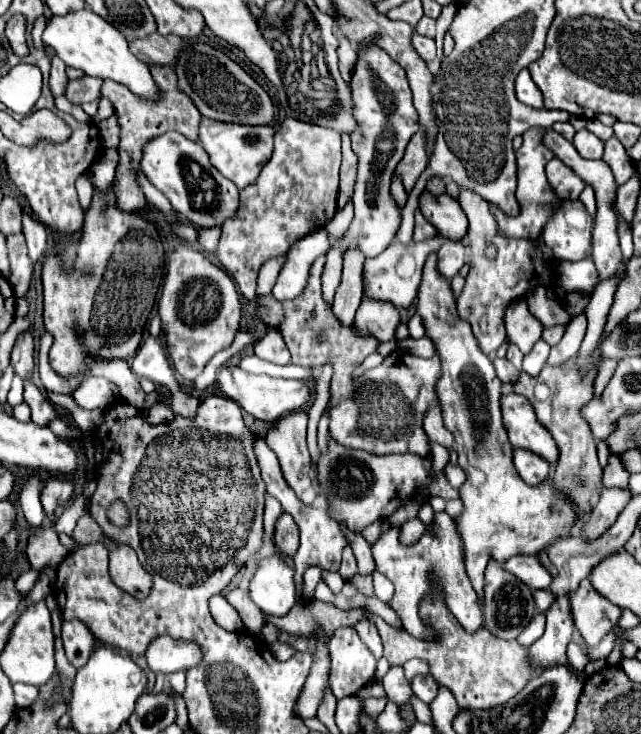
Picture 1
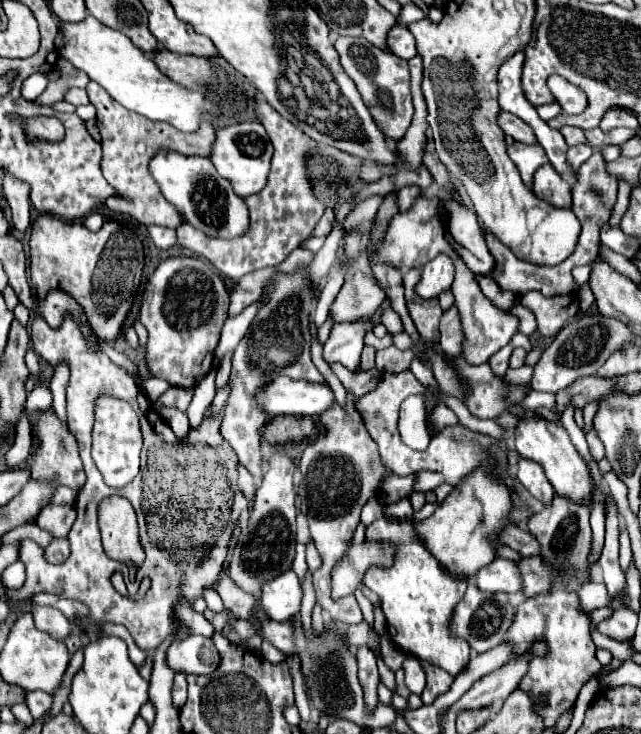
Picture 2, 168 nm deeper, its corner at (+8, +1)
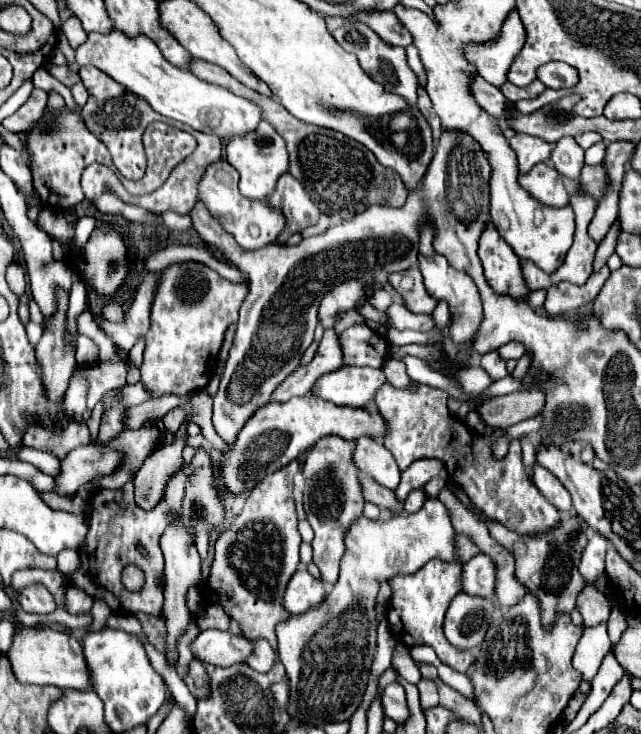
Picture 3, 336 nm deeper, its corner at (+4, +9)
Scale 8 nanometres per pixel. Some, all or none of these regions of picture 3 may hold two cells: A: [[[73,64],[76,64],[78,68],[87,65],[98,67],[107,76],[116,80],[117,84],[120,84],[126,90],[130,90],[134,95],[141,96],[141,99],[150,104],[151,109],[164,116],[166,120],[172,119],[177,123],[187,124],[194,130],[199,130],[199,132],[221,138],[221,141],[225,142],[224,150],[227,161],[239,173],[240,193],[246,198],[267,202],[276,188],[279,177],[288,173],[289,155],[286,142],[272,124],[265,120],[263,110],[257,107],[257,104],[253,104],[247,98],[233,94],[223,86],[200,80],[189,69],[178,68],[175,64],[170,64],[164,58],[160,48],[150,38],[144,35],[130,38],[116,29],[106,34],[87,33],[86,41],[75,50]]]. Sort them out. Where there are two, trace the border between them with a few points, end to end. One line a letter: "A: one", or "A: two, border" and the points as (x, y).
A: two, border (264, 120), (253, 131), (249, 131), (243, 136), (234, 136), (225, 142)

